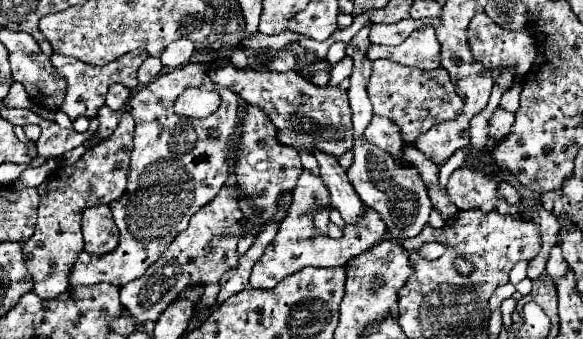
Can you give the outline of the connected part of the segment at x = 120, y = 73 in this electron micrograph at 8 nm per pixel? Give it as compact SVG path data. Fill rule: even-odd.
M142 49L138 51L132 51L108 65L102 65L102 67L94 67L94 65L88 65L88 63L82 63L80 59L76 57L66 57L66 55L52 55L52 65L56 67L56 71L68 81L68 93L64 97L64 105L60 107L72 121L78 119L78 117L88 117L88 119L94 119L98 117L98 111L100 107L104 105L104 97L108 93L108 87L114 85L114 83L122 83L130 89L136 89L140 83L136 79L136 71L138 67L142 65L142 61L148 57L148 53L144 53Z

